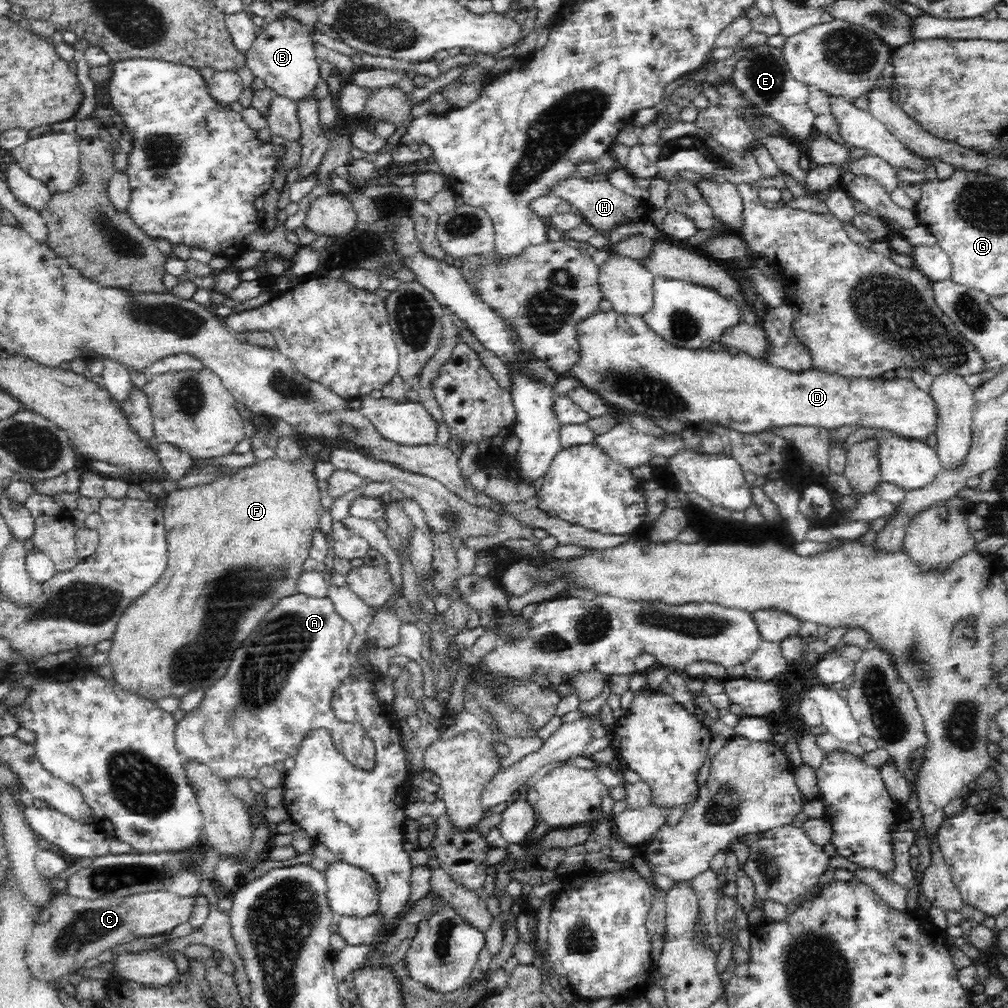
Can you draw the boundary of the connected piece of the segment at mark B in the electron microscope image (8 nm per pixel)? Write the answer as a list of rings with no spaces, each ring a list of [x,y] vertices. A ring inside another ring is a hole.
[[[275,14],[254,39],[251,50],[245,53],[246,65],[256,78],[264,81],[275,96],[283,96],[296,104],[314,97],[320,80],[320,66],[310,37],[310,29],[298,19]]]

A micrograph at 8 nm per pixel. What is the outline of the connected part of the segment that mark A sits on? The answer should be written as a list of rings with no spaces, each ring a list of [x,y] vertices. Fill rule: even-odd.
[[[297,592],[286,598],[281,598],[274,608],[265,614],[262,622],[256,626],[256,630],[244,640],[244,644],[234,652],[232,664],[230,664],[230,668],[227,668],[226,674],[223,674],[222,678],[219,678],[212,686],[205,688],[204,697],[199,706],[184,714],[182,720],[175,726],[175,748],[186,762],[208,766],[212,774],[228,783],[234,778],[242,778],[246,781],[254,779],[262,766],[273,766],[278,762],[284,762],[288,758],[290,750],[294,749],[296,745],[300,745],[311,731],[327,729],[336,732],[338,730],[336,726],[340,726],[342,721],[334,714],[333,695],[342,686],[342,682],[348,680],[354,672],[355,660],[348,652],[348,646],[354,636],[352,624],[335,613],[334,605],[328,597],[310,598]]]

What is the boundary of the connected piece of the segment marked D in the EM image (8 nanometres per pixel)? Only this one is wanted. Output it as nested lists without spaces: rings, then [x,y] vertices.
[[[613,309],[610,312],[599,311],[595,316],[586,318],[585,322],[581,323],[579,327],[579,335],[581,336],[581,351],[582,360],[578,362],[577,366],[574,366],[574,370],[569,374],[580,379],[581,385],[586,389],[598,394],[603,400],[606,400],[611,407],[613,407],[618,413],[625,415],[627,412],[637,412],[637,414],[643,414],[644,416],[662,416],[662,418],[674,418],[681,420],[685,423],[697,423],[697,422],[711,422],[714,424],[720,424],[726,426],[732,430],[737,430],[741,433],[757,433],[761,430],[770,428],[776,428],[788,425],[800,425],[800,426],[822,426],[827,429],[838,429],[843,425],[855,425],[860,427],[872,427],[872,428],[884,428],[884,430],[892,430],[894,434],[902,438],[911,438],[918,440],[925,440],[936,432],[938,424],[938,407],[934,398],[920,388],[916,387],[915,382],[912,379],[904,379],[896,376],[894,379],[878,378],[854,378],[854,380],[848,380],[842,378],[837,374],[823,373],[819,370],[806,370],[800,374],[794,374],[788,372],[782,368],[774,368],[762,358],[752,357],[749,354],[738,352],[732,355],[729,352],[715,352],[708,348],[702,350],[688,350],[686,348],[676,348],[671,344],[668,344],[664,339],[660,338],[658,334],[648,329],[646,323],[643,322],[642,316],[636,316],[634,314],[620,314]]]

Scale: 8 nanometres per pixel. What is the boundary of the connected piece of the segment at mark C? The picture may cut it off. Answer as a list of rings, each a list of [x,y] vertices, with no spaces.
[[[166,889],[152,892],[129,894],[120,898],[76,898],[65,892],[57,892],[46,906],[50,912],[48,922],[36,922],[26,947],[26,964],[32,978],[40,981],[61,980],[66,974],[77,972],[85,963],[93,963],[96,958],[113,944],[153,934],[168,933],[178,924],[188,922],[196,906],[196,895],[190,897],[172,894]]]

